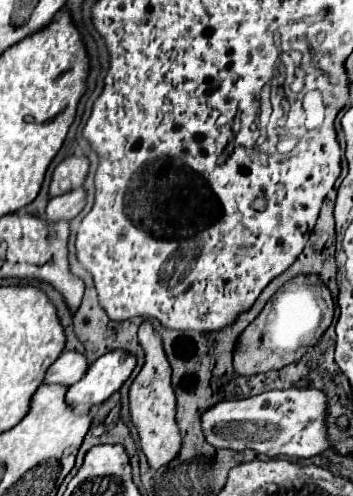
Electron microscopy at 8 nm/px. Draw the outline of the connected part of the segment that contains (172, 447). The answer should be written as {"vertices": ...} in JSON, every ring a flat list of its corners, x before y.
{"vertices":[[144,321,140,325,138,339,146,351,146,363,130,387,130,415,132,415,134,427,140,433,140,447,150,467,158,469,162,465,168,465,172,459,176,459,178,451,182,449,182,435,174,419,176,417,176,393,172,389,172,367,166,359,162,337,154,331,150,321]]}

